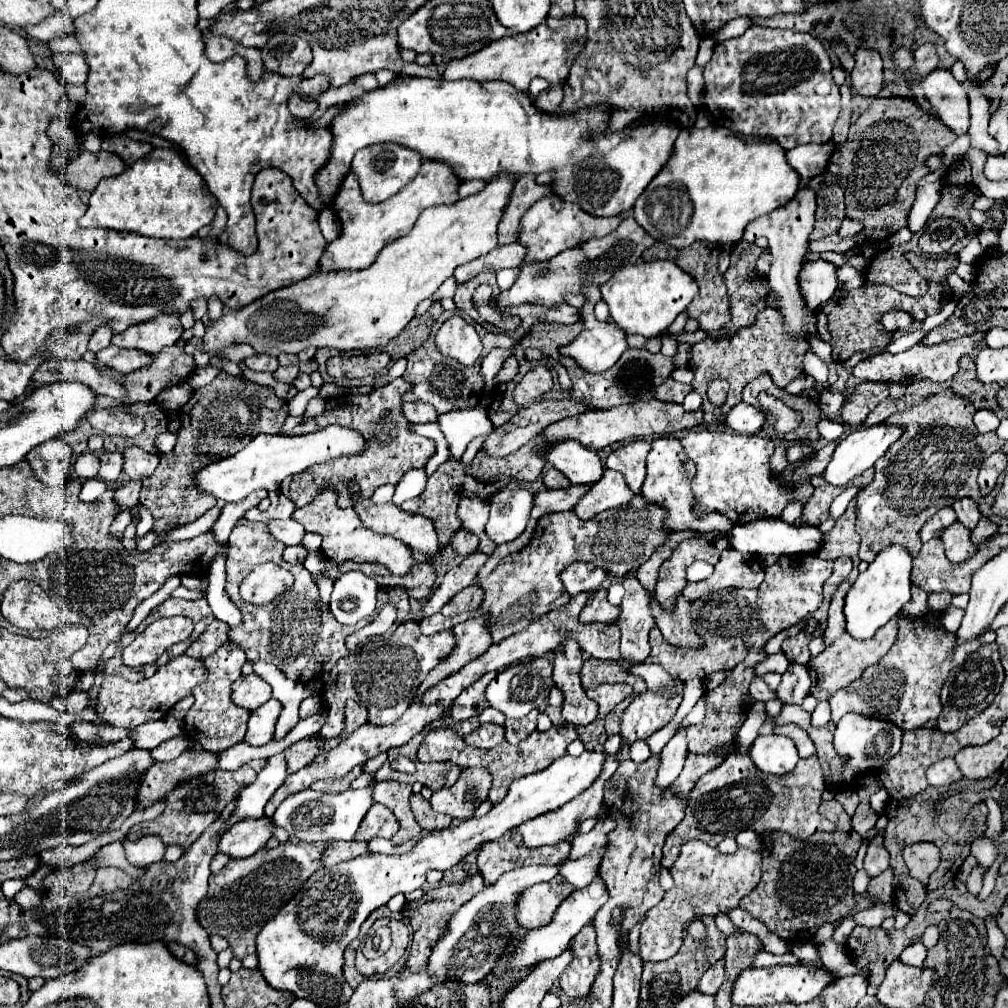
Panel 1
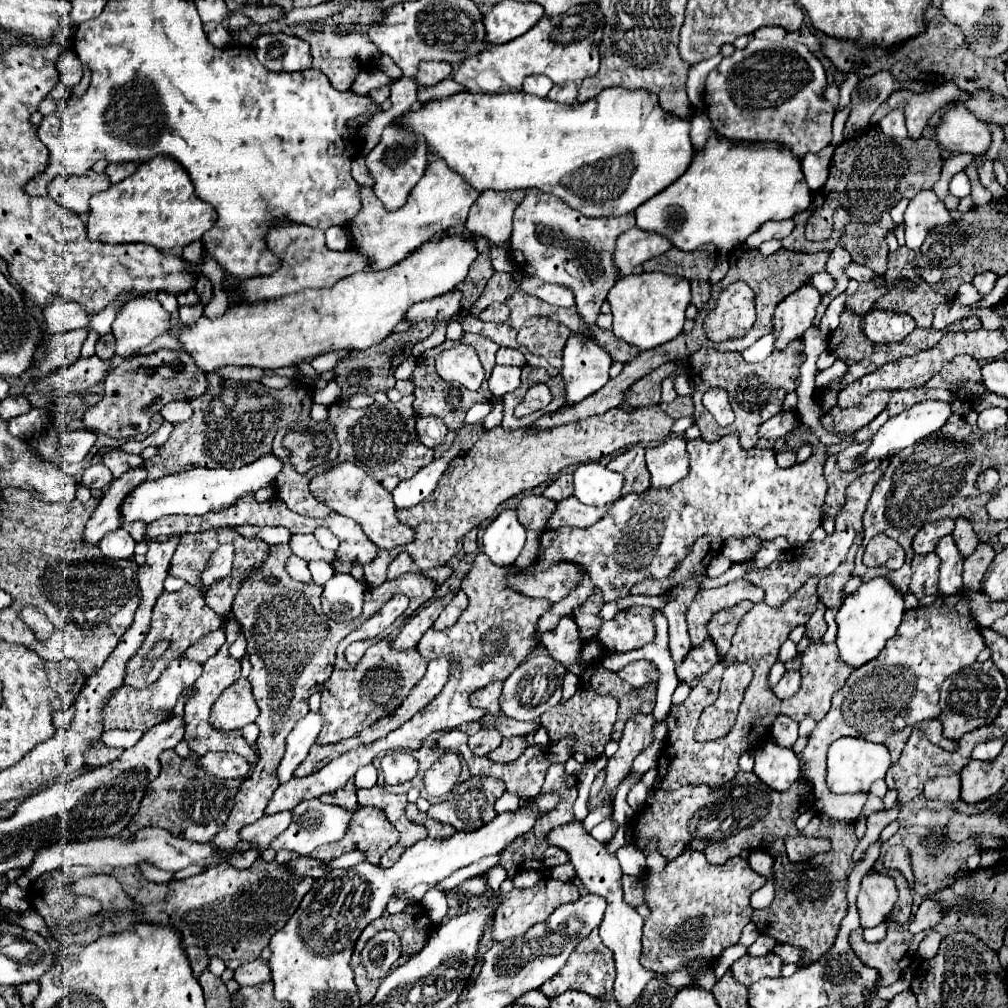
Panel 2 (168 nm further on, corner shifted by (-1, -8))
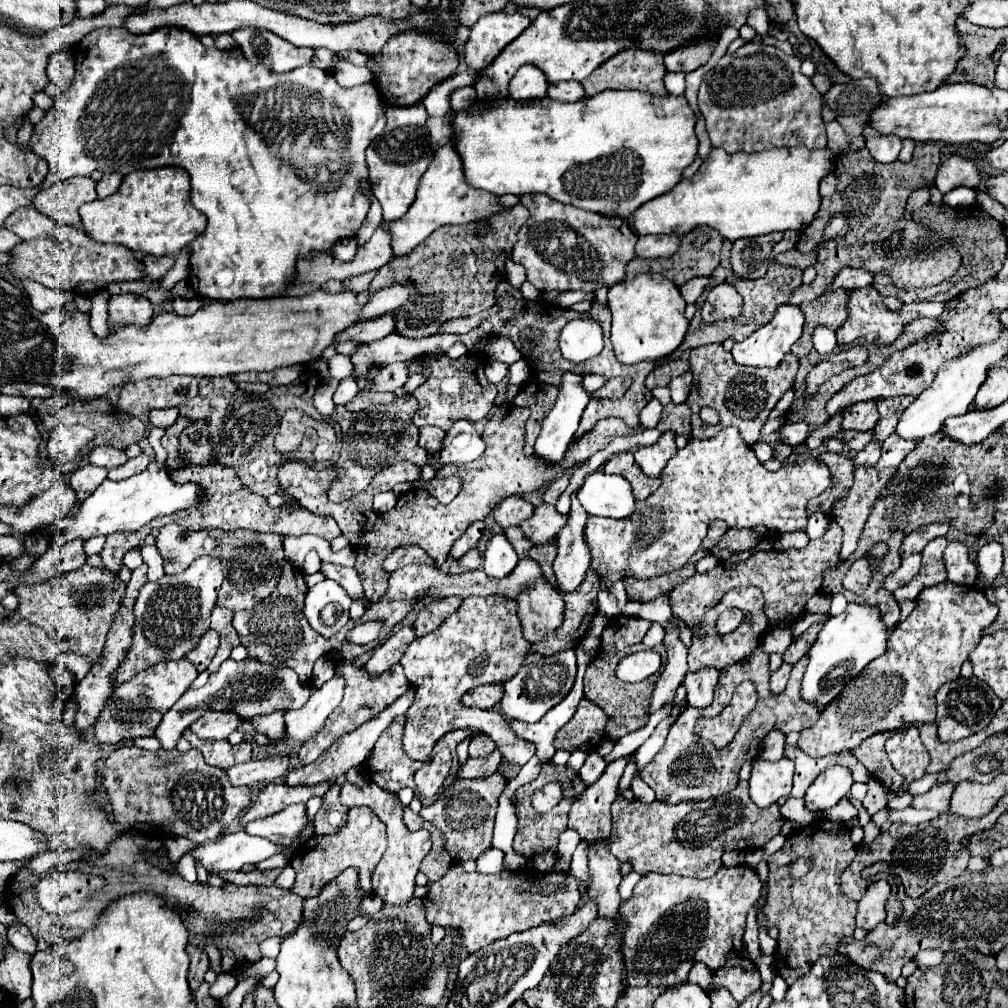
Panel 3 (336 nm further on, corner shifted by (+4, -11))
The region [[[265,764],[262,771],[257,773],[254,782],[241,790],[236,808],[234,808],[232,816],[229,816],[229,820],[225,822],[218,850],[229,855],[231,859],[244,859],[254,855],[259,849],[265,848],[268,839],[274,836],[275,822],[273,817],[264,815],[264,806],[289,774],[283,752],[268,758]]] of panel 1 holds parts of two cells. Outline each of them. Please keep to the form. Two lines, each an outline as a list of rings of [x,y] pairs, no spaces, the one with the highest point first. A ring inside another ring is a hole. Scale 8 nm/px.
[[[283,752],[268,758],[265,764],[262,771],[257,773],[254,782],[241,790],[236,808],[232,816],[229,816],[229,820],[225,822],[224,831],[234,823],[243,822],[247,818],[263,818],[264,806],[289,775]]]
[[[273,817],[247,818],[234,823],[222,832],[219,852],[229,855],[231,859],[244,859],[265,848],[268,839],[274,836],[275,822]]]

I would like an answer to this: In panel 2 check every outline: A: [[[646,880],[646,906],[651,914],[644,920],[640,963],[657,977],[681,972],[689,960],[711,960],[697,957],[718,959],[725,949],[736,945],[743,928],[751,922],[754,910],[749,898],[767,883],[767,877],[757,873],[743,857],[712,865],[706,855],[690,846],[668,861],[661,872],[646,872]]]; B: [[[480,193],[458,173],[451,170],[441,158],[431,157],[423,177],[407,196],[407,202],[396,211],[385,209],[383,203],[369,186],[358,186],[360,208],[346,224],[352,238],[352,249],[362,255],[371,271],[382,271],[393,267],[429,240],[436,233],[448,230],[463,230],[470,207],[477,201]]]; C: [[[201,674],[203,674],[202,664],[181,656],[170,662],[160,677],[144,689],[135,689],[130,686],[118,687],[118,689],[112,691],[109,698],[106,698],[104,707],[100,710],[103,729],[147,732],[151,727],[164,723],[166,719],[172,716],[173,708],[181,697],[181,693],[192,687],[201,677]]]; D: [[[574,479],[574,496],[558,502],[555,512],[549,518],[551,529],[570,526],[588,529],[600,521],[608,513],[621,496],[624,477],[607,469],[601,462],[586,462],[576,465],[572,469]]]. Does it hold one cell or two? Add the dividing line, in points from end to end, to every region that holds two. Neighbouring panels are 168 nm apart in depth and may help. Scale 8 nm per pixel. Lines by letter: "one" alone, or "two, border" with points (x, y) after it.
A: one
B: one
C: one
D: two, border (573, 496), (585, 504), (595, 506), (602, 506), (606, 502), (613, 502)

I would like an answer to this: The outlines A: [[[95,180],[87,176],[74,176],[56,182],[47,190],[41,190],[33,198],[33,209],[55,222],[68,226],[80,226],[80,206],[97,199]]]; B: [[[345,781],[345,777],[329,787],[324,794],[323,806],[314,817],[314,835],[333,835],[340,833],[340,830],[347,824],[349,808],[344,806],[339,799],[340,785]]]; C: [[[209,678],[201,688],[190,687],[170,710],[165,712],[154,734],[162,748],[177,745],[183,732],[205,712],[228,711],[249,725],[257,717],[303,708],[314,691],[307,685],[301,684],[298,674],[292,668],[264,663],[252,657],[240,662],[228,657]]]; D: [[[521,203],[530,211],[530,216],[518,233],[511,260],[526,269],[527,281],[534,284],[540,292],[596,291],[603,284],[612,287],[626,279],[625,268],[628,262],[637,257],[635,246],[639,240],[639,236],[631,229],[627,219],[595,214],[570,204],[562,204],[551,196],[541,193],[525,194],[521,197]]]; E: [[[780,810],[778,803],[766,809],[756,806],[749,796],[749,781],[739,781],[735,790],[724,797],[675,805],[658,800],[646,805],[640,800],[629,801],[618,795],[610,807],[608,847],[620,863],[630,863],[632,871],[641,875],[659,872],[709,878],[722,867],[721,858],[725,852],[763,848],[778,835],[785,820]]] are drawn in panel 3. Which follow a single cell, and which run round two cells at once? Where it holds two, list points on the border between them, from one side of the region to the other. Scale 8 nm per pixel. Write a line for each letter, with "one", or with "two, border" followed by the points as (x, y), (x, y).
A: one
B: one
C: one
D: one
E: one

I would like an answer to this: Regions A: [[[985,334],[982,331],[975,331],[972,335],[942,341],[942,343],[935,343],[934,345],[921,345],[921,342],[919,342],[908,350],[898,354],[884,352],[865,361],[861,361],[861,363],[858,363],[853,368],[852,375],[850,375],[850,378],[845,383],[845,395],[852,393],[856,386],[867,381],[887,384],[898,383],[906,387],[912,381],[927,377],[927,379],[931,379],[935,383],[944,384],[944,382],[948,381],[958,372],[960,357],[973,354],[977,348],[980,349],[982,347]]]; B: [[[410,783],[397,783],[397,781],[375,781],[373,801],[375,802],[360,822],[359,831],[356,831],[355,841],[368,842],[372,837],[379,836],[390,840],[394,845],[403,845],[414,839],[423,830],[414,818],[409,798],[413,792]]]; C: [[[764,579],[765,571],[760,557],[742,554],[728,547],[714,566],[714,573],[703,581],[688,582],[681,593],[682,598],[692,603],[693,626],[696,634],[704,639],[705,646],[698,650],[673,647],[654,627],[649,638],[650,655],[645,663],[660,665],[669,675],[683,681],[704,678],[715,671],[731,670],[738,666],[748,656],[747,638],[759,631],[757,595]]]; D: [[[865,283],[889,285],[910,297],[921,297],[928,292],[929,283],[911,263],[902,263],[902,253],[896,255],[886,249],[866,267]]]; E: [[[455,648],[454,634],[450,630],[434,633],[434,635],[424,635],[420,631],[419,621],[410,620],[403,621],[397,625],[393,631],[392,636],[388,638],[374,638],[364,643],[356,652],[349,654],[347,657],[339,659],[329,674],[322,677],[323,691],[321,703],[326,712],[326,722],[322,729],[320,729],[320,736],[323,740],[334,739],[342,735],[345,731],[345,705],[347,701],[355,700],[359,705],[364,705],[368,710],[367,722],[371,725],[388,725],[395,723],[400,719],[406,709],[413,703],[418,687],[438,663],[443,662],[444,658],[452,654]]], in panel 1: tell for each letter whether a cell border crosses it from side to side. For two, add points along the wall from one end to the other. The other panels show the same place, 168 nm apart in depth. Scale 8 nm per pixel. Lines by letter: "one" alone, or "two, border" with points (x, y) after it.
A: one
B: two, border (375, 802), (383, 804), (397, 820), (399, 826), (390, 839)
C: two, border (757, 590), (755, 588), (742, 587), (722, 588), (711, 594), (708, 593), (692, 603)
D: one
E: one

